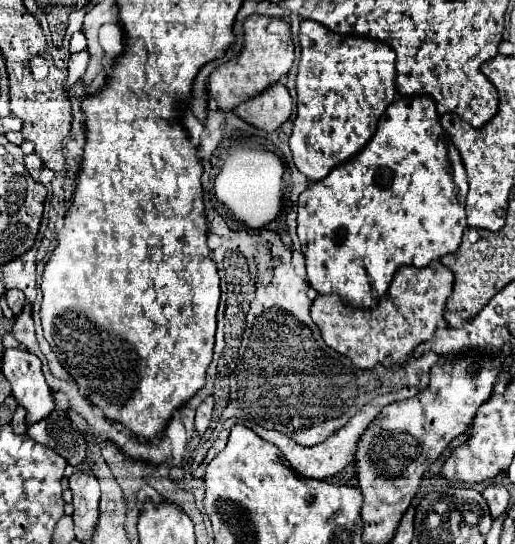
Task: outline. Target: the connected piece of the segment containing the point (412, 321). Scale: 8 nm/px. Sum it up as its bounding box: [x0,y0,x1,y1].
[311,261,455,369]

